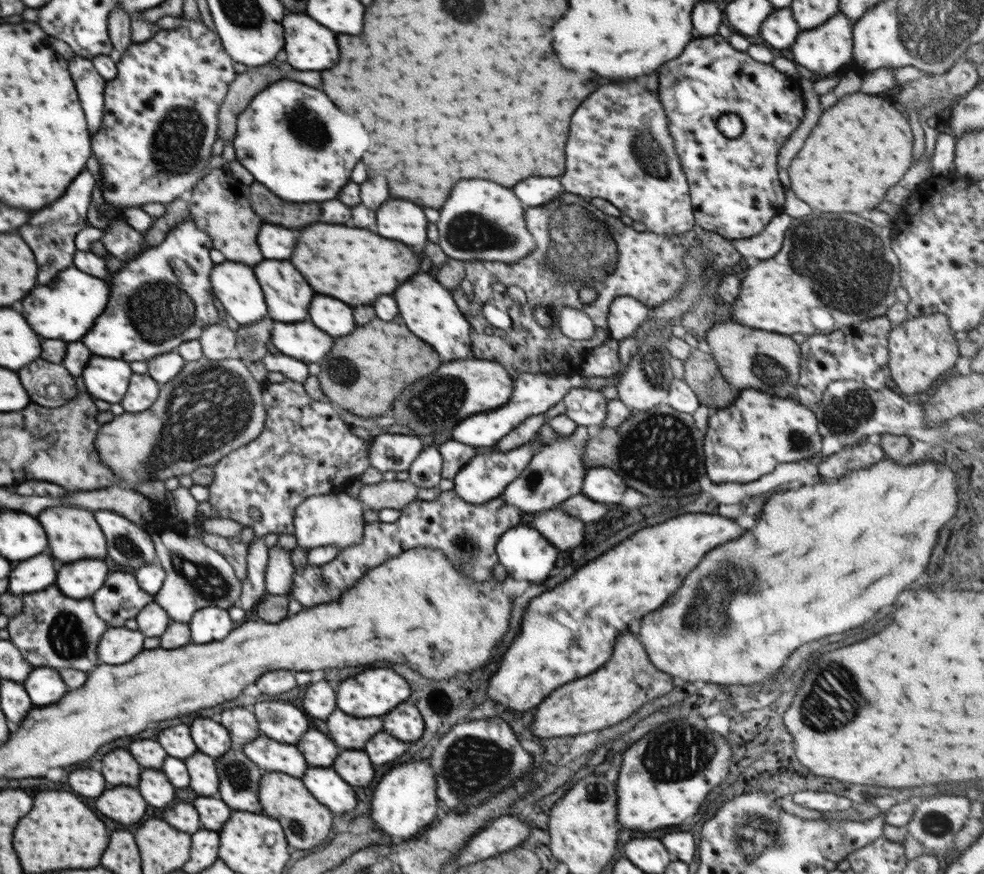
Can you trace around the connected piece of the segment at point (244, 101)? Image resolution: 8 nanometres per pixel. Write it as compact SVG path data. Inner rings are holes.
M266 63L266 66L251 67L235 76L218 113L216 136L224 142L224 146L234 140L238 115L248 106L248 102L268 84L282 78L282 70L278 66L280 64Z

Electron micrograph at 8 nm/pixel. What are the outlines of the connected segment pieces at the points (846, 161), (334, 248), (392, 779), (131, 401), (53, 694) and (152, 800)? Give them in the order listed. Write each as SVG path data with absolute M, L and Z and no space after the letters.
M848 94L820 116L818 126L812 130L798 156L792 160L792 166L787 168L790 188L800 200L820 212L860 214L880 204L886 192L906 174L912 164L912 144L914 138L908 120L902 118L902 114L890 102L868 94Z
M312 224L304 228L296 240L290 262L318 294L338 298L350 306L372 304L380 294L392 294L420 268L418 254L406 244L384 240L364 228L348 228L342 224Z
M429 759L400 764L400 768L396 766L388 774L384 774L374 790L369 814L377 828L399 840L416 835L429 827L430 822L438 816L436 779Z
M148 373L142 374L142 376L132 374L130 388L128 388L121 405L125 412L129 413L147 411L160 396L158 390L160 390L160 386L152 380L151 376L148 376Z
M34 667L23 685L31 703L36 706L54 704L66 694L66 686L59 671L48 667Z
M144 770L142 778L140 778L140 784L138 784L138 790L144 796L144 800L150 806L156 806L156 808L168 806L172 800L176 800L174 786L158 770Z

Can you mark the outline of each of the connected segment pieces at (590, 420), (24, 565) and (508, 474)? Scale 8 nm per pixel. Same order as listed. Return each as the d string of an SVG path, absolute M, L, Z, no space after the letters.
M594 388L572 389L566 393L563 401L566 406L565 415L577 426L597 429L606 418L608 398Z
M48 554L34 556L30 560L20 562L10 576L10 592L12 594L28 594L38 592L52 586L56 580L54 558Z
M534 437L528 443L519 445L518 448L509 450L508 452L485 452L477 454L467 462L453 478L454 492L458 496L470 504L484 504L493 498L502 496L505 488L518 478L523 470L528 466L531 458L539 450L541 441Z

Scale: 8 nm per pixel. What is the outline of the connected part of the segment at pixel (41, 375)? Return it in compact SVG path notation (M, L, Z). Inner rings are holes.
M34 360L24 366L20 372L20 380L28 392L28 396L46 408L58 408L72 401L78 394L74 378L60 364L52 364L46 360ZM36 386L48 386L48 396L38 394Z

